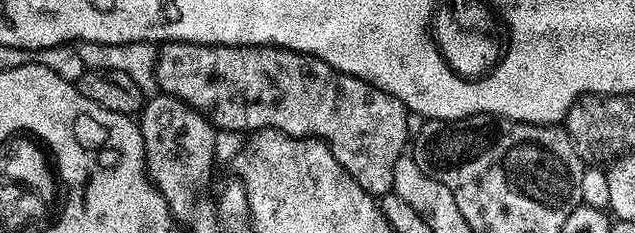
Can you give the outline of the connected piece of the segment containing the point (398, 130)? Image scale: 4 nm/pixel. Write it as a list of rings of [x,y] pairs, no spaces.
[[[173,41],[157,48],[155,77],[159,92],[196,108],[215,128],[253,133],[271,127],[297,139],[321,139],[329,145],[336,161],[340,161],[340,165],[354,178],[356,185],[360,185],[360,189],[375,197],[391,194],[394,190],[392,169],[396,169],[396,161],[408,147],[408,112],[395,95],[384,93],[381,87],[372,86],[367,79],[340,73],[315,55],[289,51],[287,47],[237,47],[219,43]]]

